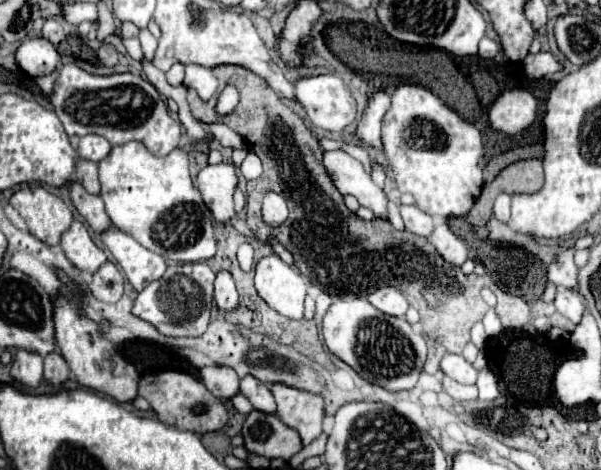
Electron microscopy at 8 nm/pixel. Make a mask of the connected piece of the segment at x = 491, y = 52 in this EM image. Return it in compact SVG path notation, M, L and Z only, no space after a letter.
M483 38L481 42L479 42L479 56L481 58L485 58L485 60L489 60L489 58L495 58L495 54L499 52L499 44L497 42L493 42L493 40L489 40L489 38Z

